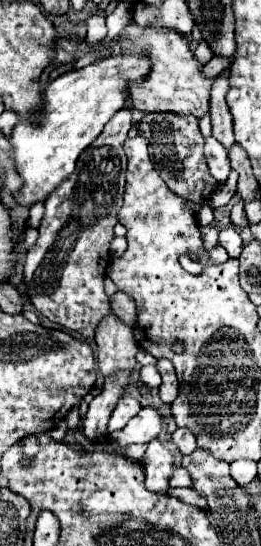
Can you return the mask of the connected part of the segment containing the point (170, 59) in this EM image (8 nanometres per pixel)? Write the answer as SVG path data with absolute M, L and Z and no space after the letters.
M129 21L121 31L117 43L129 41L139 51L143 51L149 61L149 73L143 77L141 83L129 83L131 89L131 103L139 111L171 111L179 115L195 115L203 117L209 111L209 91L213 79L201 77L201 63L195 59L193 51L189 49L189 41L169 27L155 27L155 25L137 25Z

